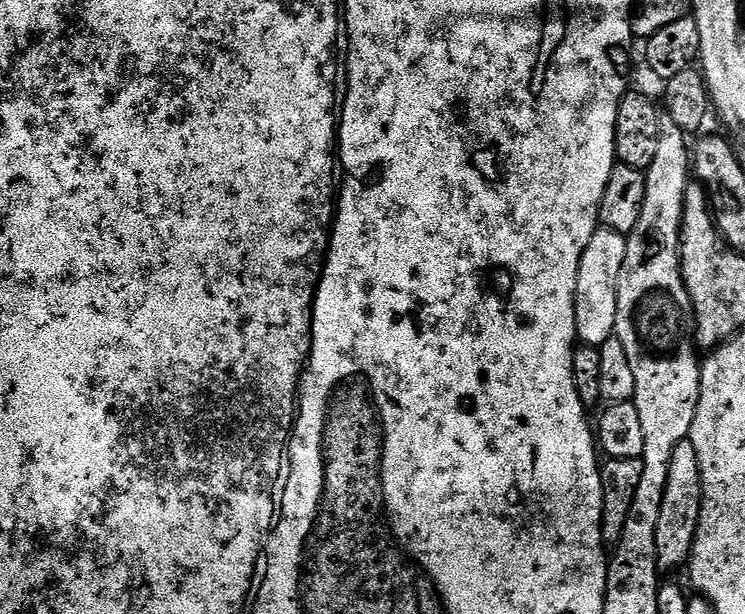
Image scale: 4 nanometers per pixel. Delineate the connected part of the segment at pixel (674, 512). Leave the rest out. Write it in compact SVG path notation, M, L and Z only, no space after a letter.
M684 439L673 448L669 462L669 476L666 478L665 494L661 513L658 514L656 532L656 565L660 570L687 565L692 555L692 543L696 528L700 525L700 502L704 498L704 487L700 481L698 454L694 454L691 439Z

